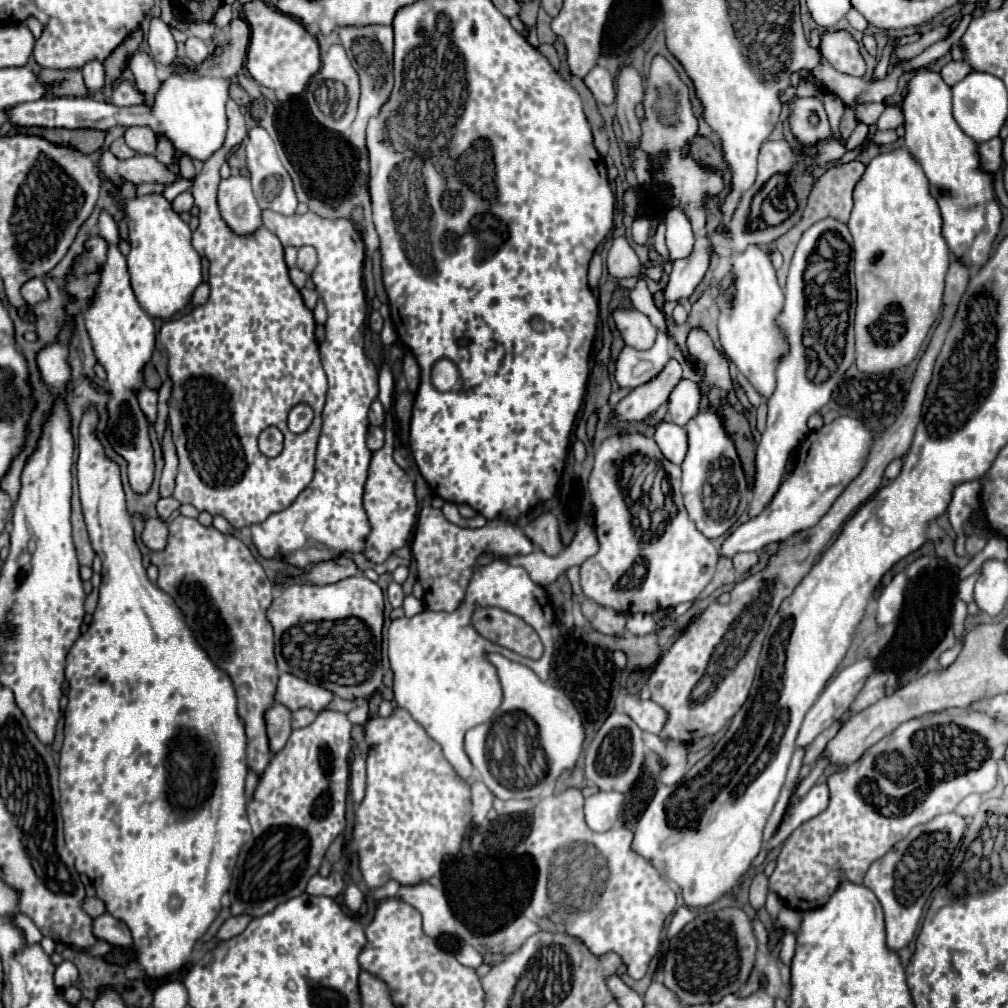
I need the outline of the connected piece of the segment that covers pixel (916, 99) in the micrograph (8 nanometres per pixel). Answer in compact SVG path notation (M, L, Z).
M921 68L911 78L909 94L903 100L903 116L905 116L905 148L919 160L929 184L931 194L939 202L941 218L943 218L943 238L951 252L961 260L961 264L969 268L981 268L989 260L991 244L999 232L1001 224L1001 210L995 200L995 192L991 186L991 174L983 172L979 168L979 154L977 154L977 142L969 138L955 122L951 114L951 86L947 86L941 78L941 74L931 72L927 68Z

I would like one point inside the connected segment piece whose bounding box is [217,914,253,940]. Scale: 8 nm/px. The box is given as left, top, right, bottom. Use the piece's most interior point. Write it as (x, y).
(235, 925)

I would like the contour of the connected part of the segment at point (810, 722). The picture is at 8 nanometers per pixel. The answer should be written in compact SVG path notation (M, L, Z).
M863 658L863 660L857 660L855 664L843 668L835 678L831 678L829 684L825 686L825 690L821 692L821 696L817 698L817 702L805 714L803 726L797 736L797 746L809 746L825 728L829 728L835 720L839 720L843 716L843 712L851 706L851 702L857 698L857 692L861 692L861 688L865 686L865 680L869 680L869 676L873 672L875 672L875 662L871 658Z

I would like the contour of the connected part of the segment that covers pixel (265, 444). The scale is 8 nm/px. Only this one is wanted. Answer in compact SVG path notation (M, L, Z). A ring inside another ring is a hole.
M265 428L259 436L259 450L265 456L277 456L283 448L283 434L277 428Z

